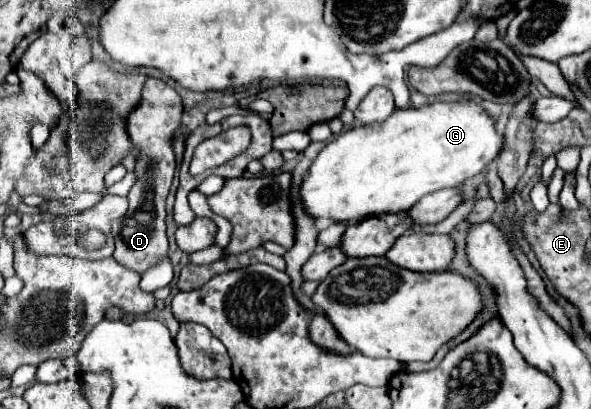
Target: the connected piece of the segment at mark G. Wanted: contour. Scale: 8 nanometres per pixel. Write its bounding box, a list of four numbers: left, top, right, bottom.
[301,101,503,225]

